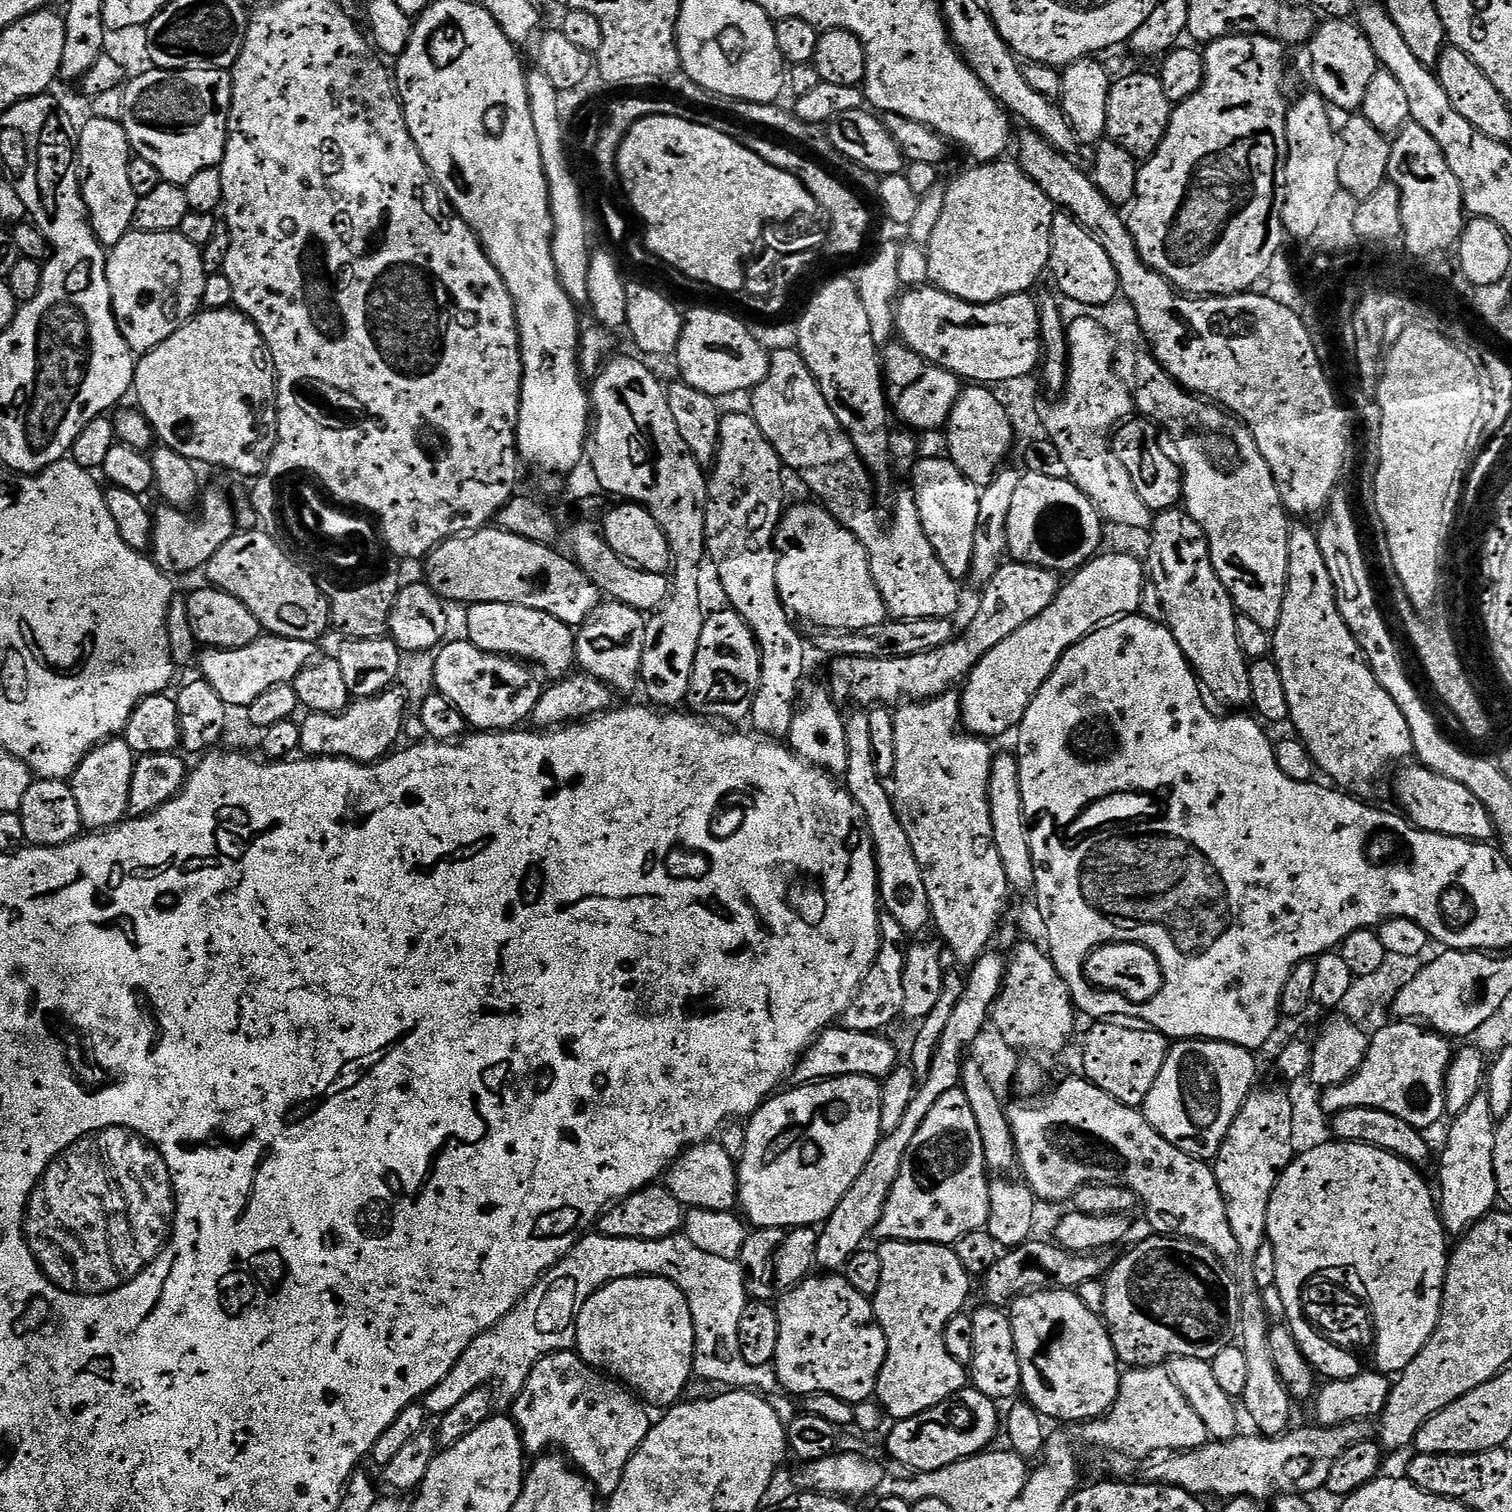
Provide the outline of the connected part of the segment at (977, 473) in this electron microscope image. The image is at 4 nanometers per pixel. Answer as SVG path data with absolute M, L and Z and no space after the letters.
M968 386L963 389L959 402L952 408L946 425L947 432L947 455L970 482L985 486L1005 467L1004 459L1012 448L1014 433L1008 411L994 398L991 387Z

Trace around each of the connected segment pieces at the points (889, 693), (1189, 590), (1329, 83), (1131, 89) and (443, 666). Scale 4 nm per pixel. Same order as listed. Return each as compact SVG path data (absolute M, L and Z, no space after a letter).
M1004 562L992 580L982 588L984 597L976 617L951 644L908 657L841 656L833 659L830 692L837 701L849 696L856 706L900 706L905 702L923 702L959 689L978 662L998 642L1010 638L1014 630L1022 630L1026 622L1038 618L1059 594L1062 584L1057 573L1036 568L1032 564Z
M1169 510L1159 513L1151 527L1153 534L1153 552L1150 557L1150 580L1158 586L1162 598L1164 620L1178 642L1182 654L1188 659L1189 666L1196 673L1201 685L1209 693L1213 692L1220 700L1228 704L1244 704L1251 701L1249 661L1239 646L1236 617L1238 615L1232 596L1222 586L1218 574L1212 565L1212 555L1208 549L1208 536L1200 529L1198 522L1189 518L1183 510Z
M1348 18L1325 19L1317 27L1310 41L1310 48L1312 48L1312 80L1316 83L1313 84L1315 91L1319 92L1333 109L1363 109L1366 90L1370 90L1370 82L1378 70L1378 61L1372 43L1360 29L1359 23Z
M1132 72L1129 76L1116 76L1112 81L1108 103L1107 139L1115 141L1131 156L1147 158L1160 149L1162 138L1170 126L1173 101L1166 98L1159 75L1148 72Z
M460 638L451 644L445 643L435 653L436 665L434 666L435 691L444 696L449 702L456 705L456 709L464 715L473 729L481 732L506 732L521 727L523 720L531 717L534 706L538 702L542 691L542 684L532 677L533 669L525 666L519 659L506 656L496 656L494 653L484 653L467 638Z

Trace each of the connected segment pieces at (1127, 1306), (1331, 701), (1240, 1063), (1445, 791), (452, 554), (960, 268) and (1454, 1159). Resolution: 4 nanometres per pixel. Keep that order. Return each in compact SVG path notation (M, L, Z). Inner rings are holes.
M1153 1235L1151 1239L1142 1241L1137 1248L1130 1249L1113 1268L1111 1265L1110 1271L1103 1281L1105 1286L1105 1304L1102 1319L1108 1331L1112 1334L1112 1345L1116 1351L1116 1359L1121 1365L1128 1368L1154 1368L1171 1361L1177 1356L1181 1356L1182 1358L1198 1358L1199 1360L1211 1362L1219 1352L1233 1347L1234 1333L1237 1331L1240 1323L1240 1297L1242 1295L1242 1288L1236 1285L1235 1278L1228 1273L1231 1272L1229 1265L1221 1262L1204 1244L1198 1244L1194 1240L1182 1240L1158 1235Z
M1296 522L1288 529L1288 585L1282 602L1282 618L1278 622L1276 631L1271 633L1271 655L1281 672L1282 685L1286 692L1286 702L1289 703L1288 720L1290 724L1296 727L1295 735L1312 756L1315 767L1320 772L1324 771L1333 780L1333 782L1331 781L1333 785L1339 786L1352 794L1362 794L1360 792L1366 791L1391 764L1397 763L1396 765L1399 765L1404 762L1399 762L1399 760L1404 760L1407 756L1411 757L1413 755L1410 727L1406 724L1406 718L1402 716L1402 712L1398 710L1397 703L1379 685L1378 679L1371 672L1371 667L1363 654L1363 650L1359 648L1359 644L1354 638L1354 634L1350 632L1346 622L1343 621L1342 614L1339 613L1338 606L1335 604L1334 582L1331 581L1330 572L1326 568L1326 558L1322 558L1322 546L1317 529L1315 527L1307 528L1304 524L1307 523Z
M1221 1040L1175 1041L1168 1049L1166 1062L1150 1094L1144 1100L1144 1117L1148 1119L1150 1126L1154 1126L1154 1130L1158 1130L1158 1134L1162 1134L1162 1138L1166 1138L1166 1142L1178 1146L1178 1150L1190 1154L1195 1160L1215 1161L1234 1118L1238 1118L1242 1106L1257 1083L1256 1060L1252 1056L1255 1055L1249 1049Z
M1423 766L1415 767L1401 767L1401 772L1396 776L1396 796L1404 807L1402 812L1407 819L1422 832L1481 842L1493 839L1492 819L1486 806L1482 806L1482 802L1478 802L1478 798L1474 798L1474 794L1470 794L1470 790L1462 786L1462 782L1454 782L1454 778L1446 778Z
M485 526L478 532L453 536L439 544L426 557L426 583L445 602L457 600L463 606L513 603L579 626L600 607L602 593L571 555L563 556L558 551L506 532L499 526Z
M984 162L972 166L944 194L942 218L926 246L928 279L946 294L971 304L989 304L1007 296L1018 296L1032 290L1036 279L1045 275L1052 258L1052 199L1032 181L1019 163Z
M1487 1091L1481 1092L1451 1121L1448 1137L1444 1140L1444 1153L1440 1156L1440 1188L1438 1184L1438 1207L1440 1219L1444 1222L1445 1233L1463 1234L1476 1225L1483 1216L1497 1207L1496 1179L1494 1178L1494 1142L1498 1117L1490 1110L1490 1098Z

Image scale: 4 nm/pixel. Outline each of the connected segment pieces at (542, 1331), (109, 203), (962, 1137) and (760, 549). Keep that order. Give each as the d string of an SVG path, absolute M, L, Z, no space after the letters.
M683 1234L662 1240L585 1235L566 1258L559 1260L513 1306L506 1318L472 1339L450 1374L446 1374L434 1390L424 1393L423 1406L433 1417L439 1418L454 1410L454 1406L458 1406L458 1402L462 1402L468 1394L474 1394L474 1390L488 1388L492 1383L500 1384L502 1395L514 1398L526 1386L530 1370L541 1358L552 1352L566 1352L576 1347L575 1335L548 1336L548 1327L556 1319L571 1321L587 1300L610 1282L635 1276L661 1276L682 1290L696 1331L692 1370L701 1381L712 1386L724 1384L720 1386L728 1390L779 1393L781 1387L776 1379L775 1367L772 1364L750 1366L746 1358L742 1358L742 1350L738 1346L738 1321L742 1319L742 1310L750 1299L749 1293L744 1293L744 1272L740 1266L740 1260L705 1254Z
M96 116L88 120L78 132L78 164L82 169L82 191L88 207L88 221L105 249L110 250L126 234L133 231L136 222L134 186L130 184L130 168L134 159L132 143L119 119L107 120Z
M956 1087L938 1099L914 1135L875 1228L875 1239L955 1245L966 1234L987 1225L989 1183L978 1122L974 1122L963 1088Z
M747 411L732 412L723 417L720 421L720 448L716 452L716 463L710 472L708 480L708 505L706 506L706 553L707 559L718 566L718 575L722 580L722 587L726 590L731 604L731 611L736 612L750 626L750 630L754 634L756 643L760 645L760 685L756 691L756 697L752 703L750 713L750 724L753 724L755 731L761 736L769 738L787 737L788 731L791 729L791 722L798 711L798 700L796 702L796 691L800 688L800 679L804 676L804 640L800 637L800 632L795 628L793 617L790 615L784 603L780 600L780 592L778 590L778 562L776 557L778 549L776 547L776 529L780 527L781 519L786 511L786 503L784 504L784 475L785 469L780 463L780 455L774 450L774 446L768 441L758 426L758 422Z

